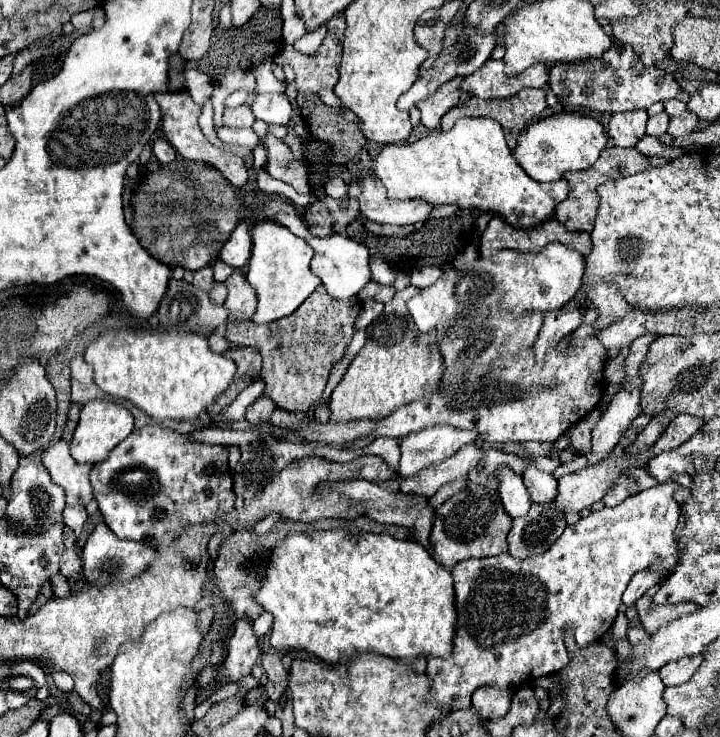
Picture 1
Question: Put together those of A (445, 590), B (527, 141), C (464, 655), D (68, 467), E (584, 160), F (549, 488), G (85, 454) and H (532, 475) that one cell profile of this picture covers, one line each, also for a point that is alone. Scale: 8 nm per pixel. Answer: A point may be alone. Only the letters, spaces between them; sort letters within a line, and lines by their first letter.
A
B E
C
D
F H
G

